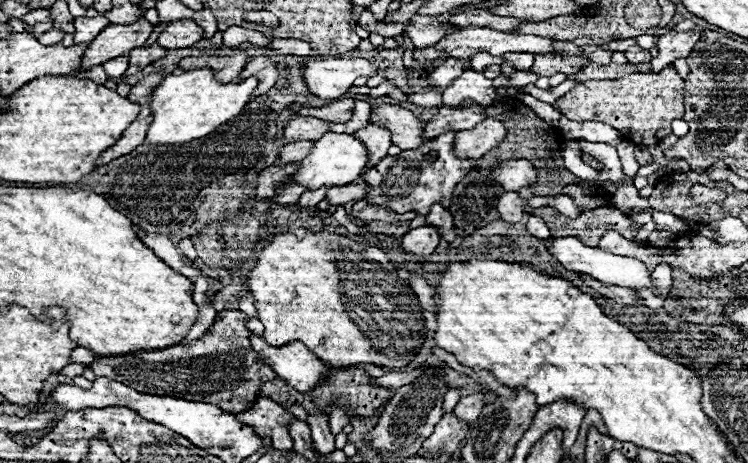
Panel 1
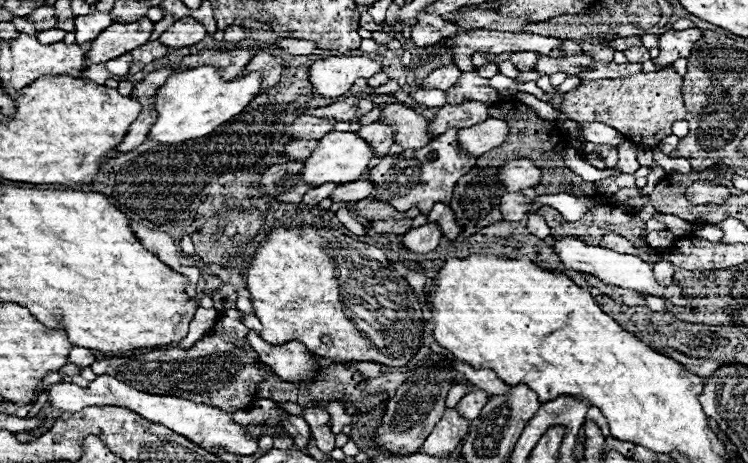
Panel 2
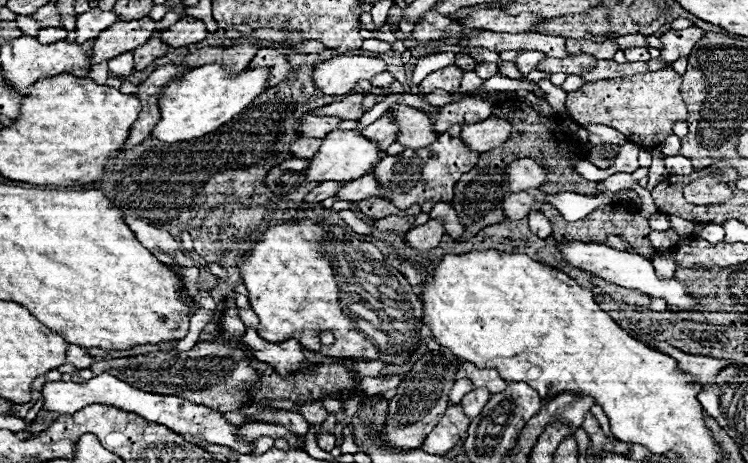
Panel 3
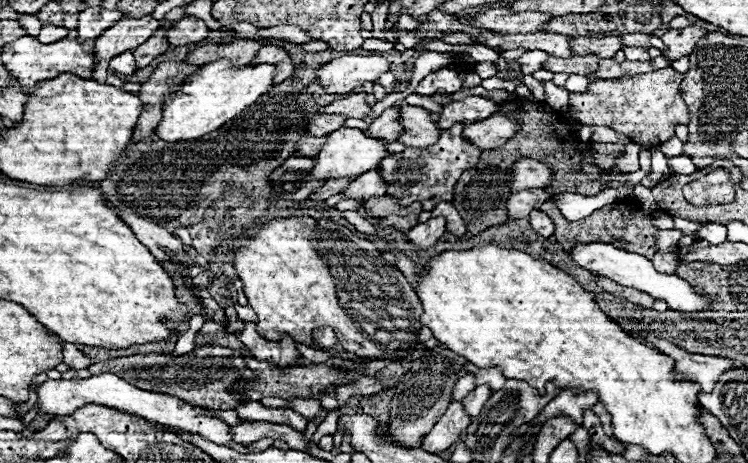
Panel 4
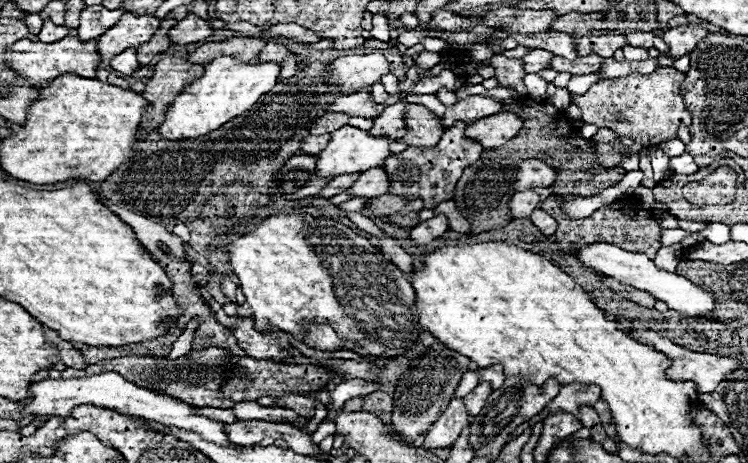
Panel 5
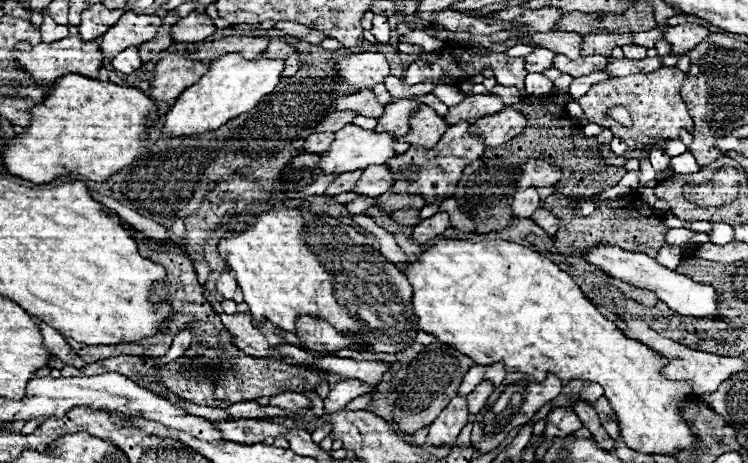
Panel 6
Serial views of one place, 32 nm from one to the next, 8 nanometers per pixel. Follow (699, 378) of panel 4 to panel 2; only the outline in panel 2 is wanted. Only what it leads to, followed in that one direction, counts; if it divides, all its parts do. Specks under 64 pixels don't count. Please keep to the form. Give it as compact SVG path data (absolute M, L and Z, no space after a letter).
M670 350L670 356L672 356L676 362L680 362L680 364L682 364L686 370L690 370L692 374L698 374L702 380L710 378L710 376L716 372L716 368L720 368L720 362L690 358L690 356L684 356L684 354L674 352L674 350Z

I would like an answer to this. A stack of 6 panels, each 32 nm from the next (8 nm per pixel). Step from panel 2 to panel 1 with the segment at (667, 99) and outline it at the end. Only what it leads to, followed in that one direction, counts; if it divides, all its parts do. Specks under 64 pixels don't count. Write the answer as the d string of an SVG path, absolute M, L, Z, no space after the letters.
M672 66L658 74L630 74L620 80L588 80L578 82L570 92L554 102L570 120L594 120L616 128L624 140L638 146L654 146L664 136L668 136L670 122L684 116L684 80L676 74Z

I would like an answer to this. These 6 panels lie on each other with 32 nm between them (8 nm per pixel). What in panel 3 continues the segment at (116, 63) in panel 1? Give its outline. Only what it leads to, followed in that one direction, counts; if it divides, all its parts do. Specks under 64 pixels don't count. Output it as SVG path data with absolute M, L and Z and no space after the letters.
M122 54L122 56L116 56L108 62L108 70L112 72L112 76L128 76L132 74L132 66L134 66L134 60L132 60L132 54Z

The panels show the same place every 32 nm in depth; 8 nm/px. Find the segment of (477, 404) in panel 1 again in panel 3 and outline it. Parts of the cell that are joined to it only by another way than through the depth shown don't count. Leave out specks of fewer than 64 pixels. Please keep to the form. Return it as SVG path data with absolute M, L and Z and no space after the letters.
M476 388L476 390L468 392L468 394L462 398L460 406L462 406L462 412L464 412L468 418L476 418L476 416L482 412L482 408L484 408L484 404L486 404L488 400L490 400L490 392L488 392L486 388Z

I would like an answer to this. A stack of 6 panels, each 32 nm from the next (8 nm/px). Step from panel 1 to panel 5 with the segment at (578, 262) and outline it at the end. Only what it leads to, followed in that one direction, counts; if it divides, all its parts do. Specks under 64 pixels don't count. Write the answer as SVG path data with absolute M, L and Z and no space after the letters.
M596 242L596 244L590 244L590 246L582 246L580 250L576 250L576 258L596 270L598 274L604 274L604 276L610 276L626 286L634 286L636 290L644 290L644 292L650 292L656 300L662 300L668 304L670 310L676 310L676 312L682 312L686 316L700 316L700 314L708 314L714 310L714 294L704 290L704 288L698 288L696 284L692 284L690 280L686 280L684 276L678 276L678 274L670 274L670 272L664 272L664 270L658 270L654 266L652 260L648 260L646 254L638 254L638 252L626 252L614 244L608 244L608 242Z

